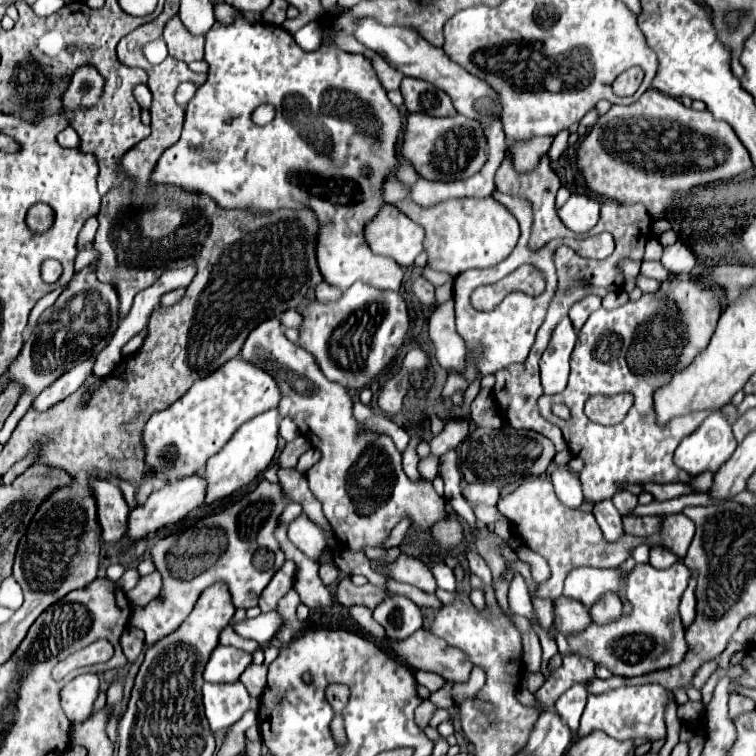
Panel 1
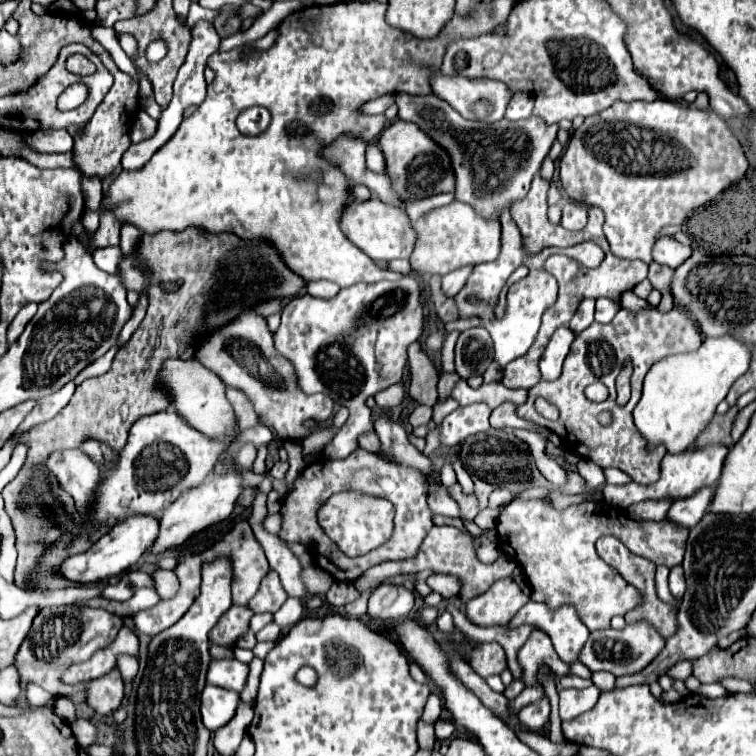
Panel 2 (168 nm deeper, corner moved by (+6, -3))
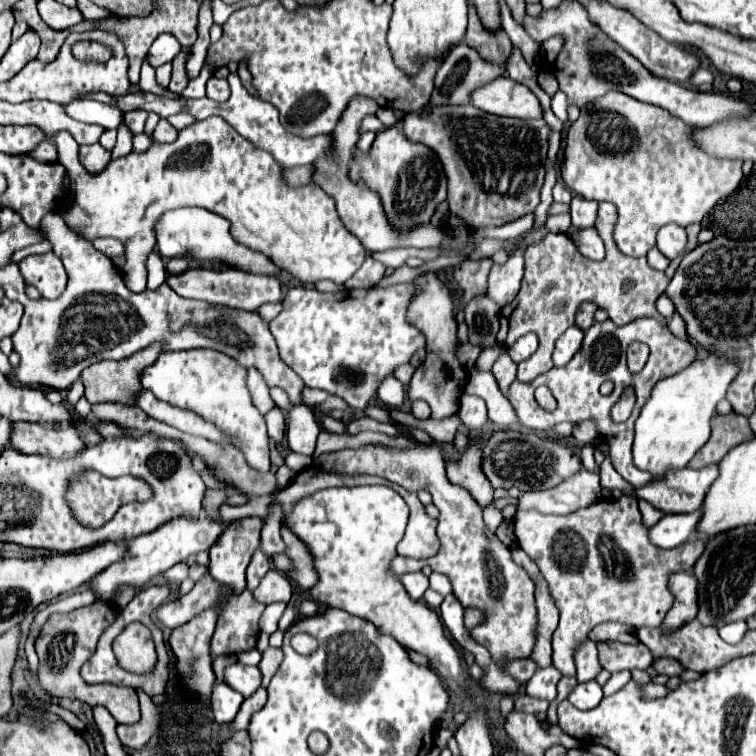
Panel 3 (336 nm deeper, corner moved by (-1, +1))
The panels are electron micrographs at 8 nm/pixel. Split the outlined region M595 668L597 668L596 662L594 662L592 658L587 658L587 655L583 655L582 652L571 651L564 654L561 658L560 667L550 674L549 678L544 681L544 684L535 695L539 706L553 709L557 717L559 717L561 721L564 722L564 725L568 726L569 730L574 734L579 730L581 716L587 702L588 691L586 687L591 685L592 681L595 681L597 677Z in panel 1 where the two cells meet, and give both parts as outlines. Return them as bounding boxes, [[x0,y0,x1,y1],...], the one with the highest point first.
[[535,651,597,709],[553,686,588,734]]

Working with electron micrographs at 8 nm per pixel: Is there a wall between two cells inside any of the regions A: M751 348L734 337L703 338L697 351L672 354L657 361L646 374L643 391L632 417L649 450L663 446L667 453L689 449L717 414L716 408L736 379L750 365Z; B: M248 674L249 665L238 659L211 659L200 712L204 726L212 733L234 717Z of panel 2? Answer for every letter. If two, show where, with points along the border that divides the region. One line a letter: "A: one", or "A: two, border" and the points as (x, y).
A: one
B: two, border (207, 684), (222, 686), (234, 690), (238, 694)

